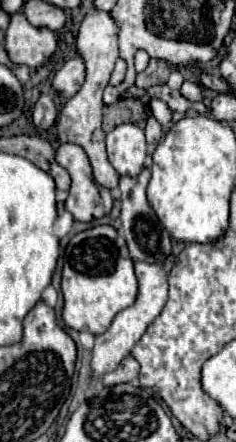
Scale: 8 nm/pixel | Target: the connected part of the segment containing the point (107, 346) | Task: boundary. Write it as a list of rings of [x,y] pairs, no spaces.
[[[136,262],[136,278],[138,278],[138,296],[136,302],[118,312],[116,318],[112,320],[110,328],[96,336],[96,344],[92,348],[92,360],[90,360],[90,368],[92,368],[92,376],[102,378],[106,372],[112,372],[132,350],[132,346],[142,338],[142,334],[146,332],[148,324],[154,322],[154,318],[160,314],[160,310],[166,304],[166,296],[168,296],[168,278],[166,272],[162,268],[162,264],[146,264],[146,262]]]

